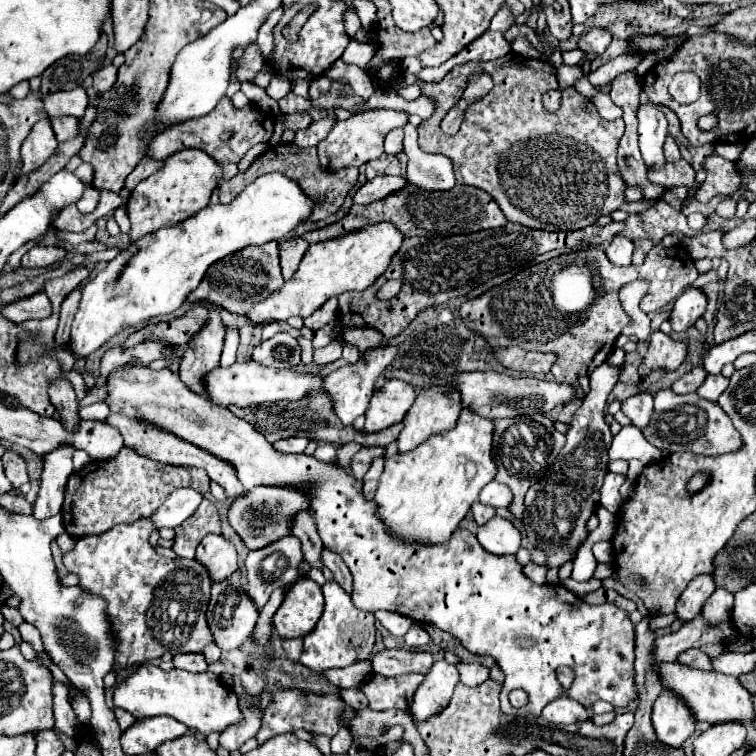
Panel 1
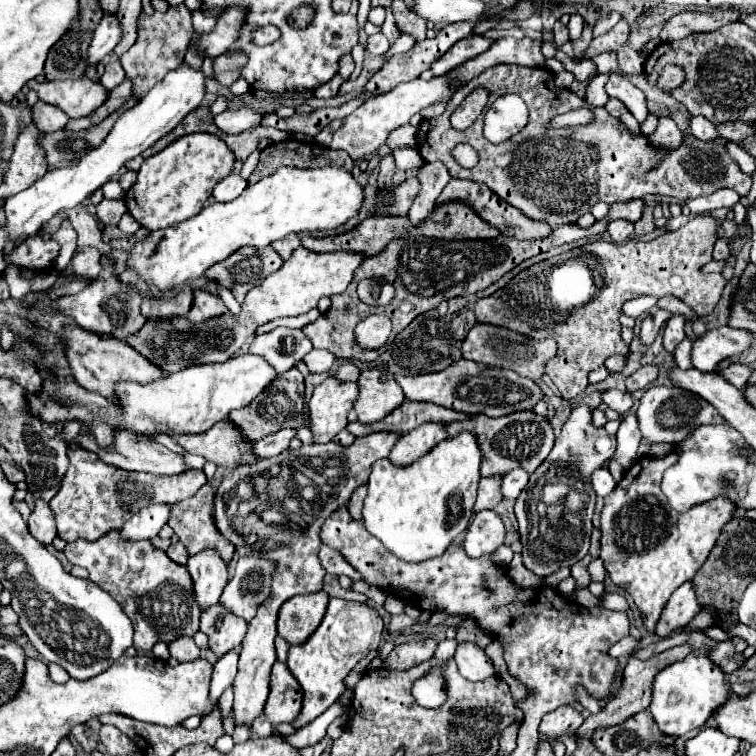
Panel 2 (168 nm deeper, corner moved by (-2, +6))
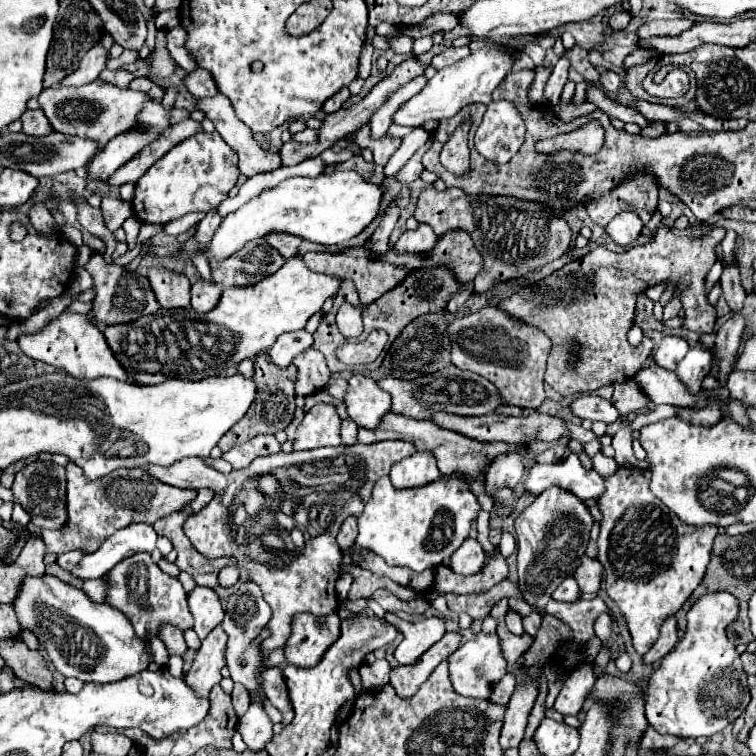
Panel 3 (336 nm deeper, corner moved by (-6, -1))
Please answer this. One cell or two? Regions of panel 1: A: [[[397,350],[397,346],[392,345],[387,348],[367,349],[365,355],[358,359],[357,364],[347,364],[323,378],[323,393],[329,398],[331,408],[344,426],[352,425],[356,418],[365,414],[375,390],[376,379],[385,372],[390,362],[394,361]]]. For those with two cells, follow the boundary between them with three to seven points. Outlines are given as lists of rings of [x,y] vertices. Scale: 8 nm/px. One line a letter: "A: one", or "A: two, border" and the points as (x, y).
A: one

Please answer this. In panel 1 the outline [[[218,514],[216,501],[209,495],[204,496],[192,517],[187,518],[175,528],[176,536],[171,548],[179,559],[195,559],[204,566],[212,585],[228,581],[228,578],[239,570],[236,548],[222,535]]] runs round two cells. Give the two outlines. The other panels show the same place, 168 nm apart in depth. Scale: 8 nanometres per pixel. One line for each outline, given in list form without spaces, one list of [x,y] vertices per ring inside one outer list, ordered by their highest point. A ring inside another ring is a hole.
[[[209,495],[204,496],[192,517],[175,528],[171,549],[179,559],[195,559],[197,547],[207,534],[222,535],[218,514],[216,501]]]
[[[207,534],[200,541],[195,560],[204,566],[212,585],[228,581],[228,578],[239,570],[234,544],[219,534]]]

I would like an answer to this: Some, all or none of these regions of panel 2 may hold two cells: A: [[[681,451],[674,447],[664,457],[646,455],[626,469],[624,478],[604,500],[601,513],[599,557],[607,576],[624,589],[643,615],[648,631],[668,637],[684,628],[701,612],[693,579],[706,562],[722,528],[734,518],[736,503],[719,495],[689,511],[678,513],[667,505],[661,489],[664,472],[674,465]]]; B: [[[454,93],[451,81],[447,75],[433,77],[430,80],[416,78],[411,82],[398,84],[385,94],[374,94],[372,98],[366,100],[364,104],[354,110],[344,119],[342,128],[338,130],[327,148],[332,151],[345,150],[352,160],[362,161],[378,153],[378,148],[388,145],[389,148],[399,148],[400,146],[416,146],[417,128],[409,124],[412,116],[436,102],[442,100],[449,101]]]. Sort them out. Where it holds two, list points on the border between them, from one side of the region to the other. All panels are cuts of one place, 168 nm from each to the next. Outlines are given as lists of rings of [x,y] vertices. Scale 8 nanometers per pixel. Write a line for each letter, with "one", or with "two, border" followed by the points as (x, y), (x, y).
A: two, border (692, 581), (686, 580), (671, 595), (655, 623), (655, 630)
B: two, border (408, 123), (403, 123), (396, 127), (386, 137), (387, 143)

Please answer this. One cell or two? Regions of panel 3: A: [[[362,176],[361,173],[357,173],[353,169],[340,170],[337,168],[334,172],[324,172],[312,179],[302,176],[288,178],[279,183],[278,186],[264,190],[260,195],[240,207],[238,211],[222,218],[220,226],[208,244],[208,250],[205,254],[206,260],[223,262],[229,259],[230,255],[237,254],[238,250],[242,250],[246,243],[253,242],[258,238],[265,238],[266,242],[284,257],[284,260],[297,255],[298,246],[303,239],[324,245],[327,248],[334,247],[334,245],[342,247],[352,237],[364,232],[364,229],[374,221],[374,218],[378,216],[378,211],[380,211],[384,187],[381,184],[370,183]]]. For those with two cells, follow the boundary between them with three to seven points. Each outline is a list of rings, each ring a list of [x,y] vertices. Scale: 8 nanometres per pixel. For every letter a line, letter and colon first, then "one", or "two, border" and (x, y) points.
A: two, border (265, 238), (271, 231), (277, 230), (295, 234), (302, 240)

